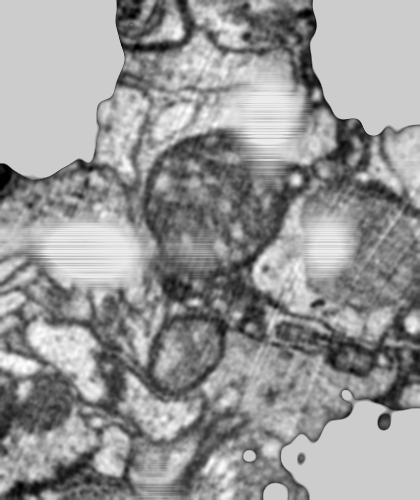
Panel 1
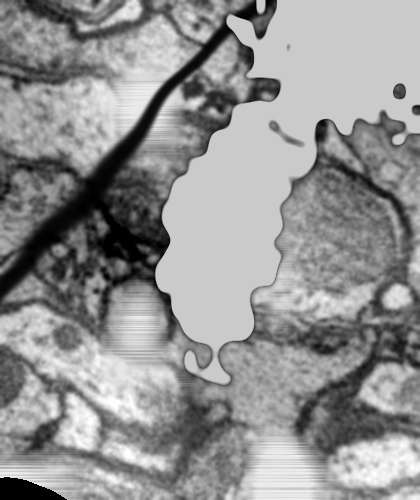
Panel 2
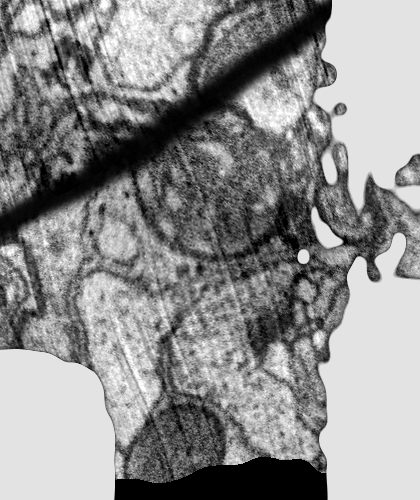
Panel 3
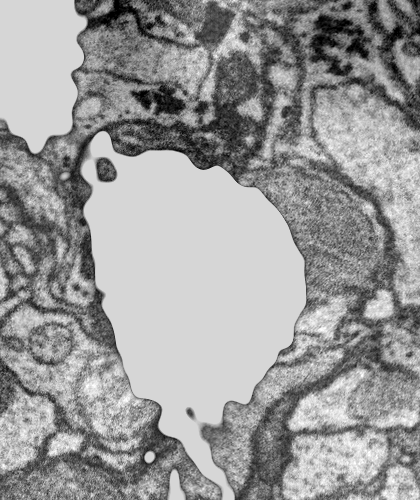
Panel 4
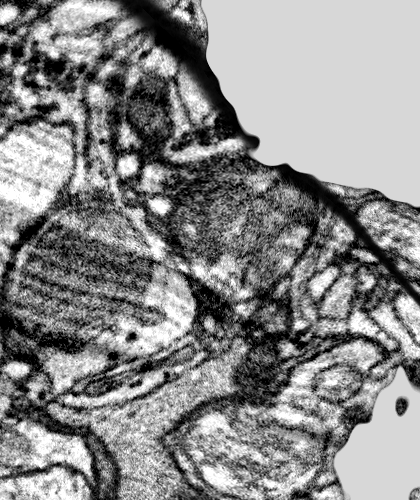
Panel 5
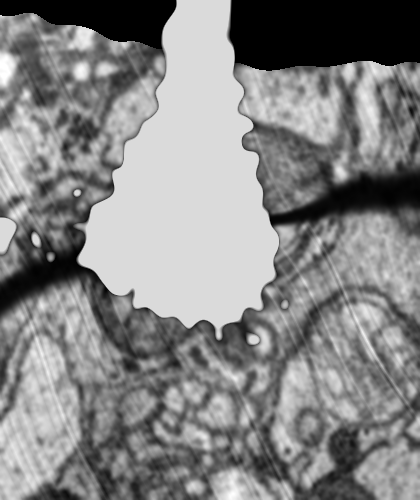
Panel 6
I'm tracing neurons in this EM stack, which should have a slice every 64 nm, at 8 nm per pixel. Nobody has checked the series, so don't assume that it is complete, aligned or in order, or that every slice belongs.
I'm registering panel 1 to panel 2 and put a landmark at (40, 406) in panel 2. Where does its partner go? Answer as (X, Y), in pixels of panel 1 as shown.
(88, 437)

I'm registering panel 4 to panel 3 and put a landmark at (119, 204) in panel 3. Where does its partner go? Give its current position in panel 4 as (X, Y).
(123, 105)

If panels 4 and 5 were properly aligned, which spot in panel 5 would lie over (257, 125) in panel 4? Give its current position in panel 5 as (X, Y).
(120, 161)

